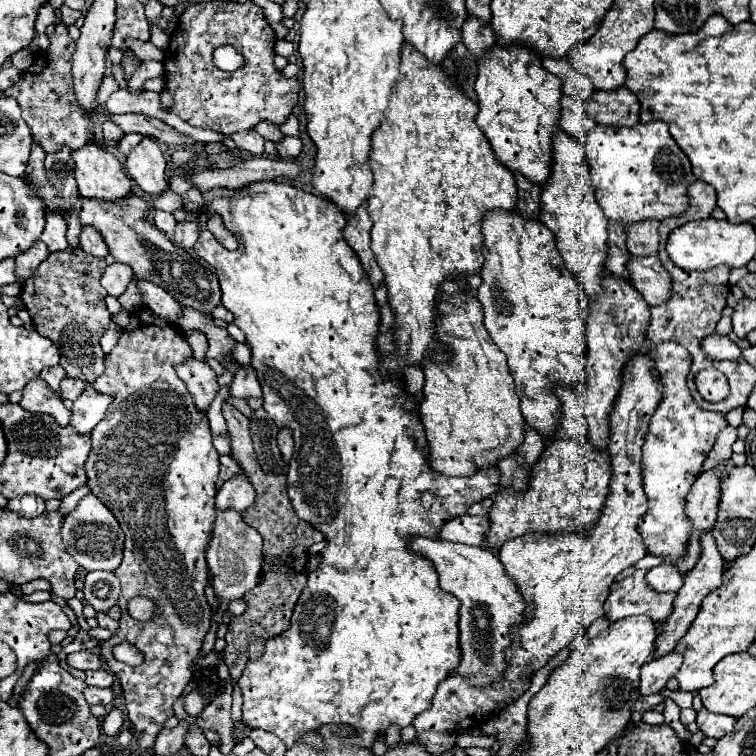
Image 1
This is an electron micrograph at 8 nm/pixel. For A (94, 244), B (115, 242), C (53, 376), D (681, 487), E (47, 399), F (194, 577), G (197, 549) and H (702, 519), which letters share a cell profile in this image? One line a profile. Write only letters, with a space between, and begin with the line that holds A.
A
B
C
D
E
F G
H

